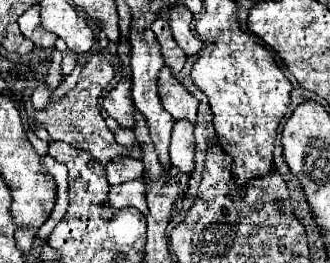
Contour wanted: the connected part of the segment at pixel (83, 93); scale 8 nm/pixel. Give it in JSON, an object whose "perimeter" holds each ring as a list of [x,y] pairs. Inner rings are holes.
{"perimeter":[[[92,51],[76,87],[70,89],[66,95],[62,95],[58,101],[50,101],[48,107],[34,109],[34,123],[38,127],[44,127],[54,141],[66,141],[78,149],[92,153],[92,157],[100,165],[106,165],[114,157],[130,157],[132,147],[124,147],[116,143],[114,133],[106,127],[104,117],[100,115],[98,97],[100,97],[100,91],[112,81],[112,77],[114,77],[112,63],[104,57],[102,51]]]}

